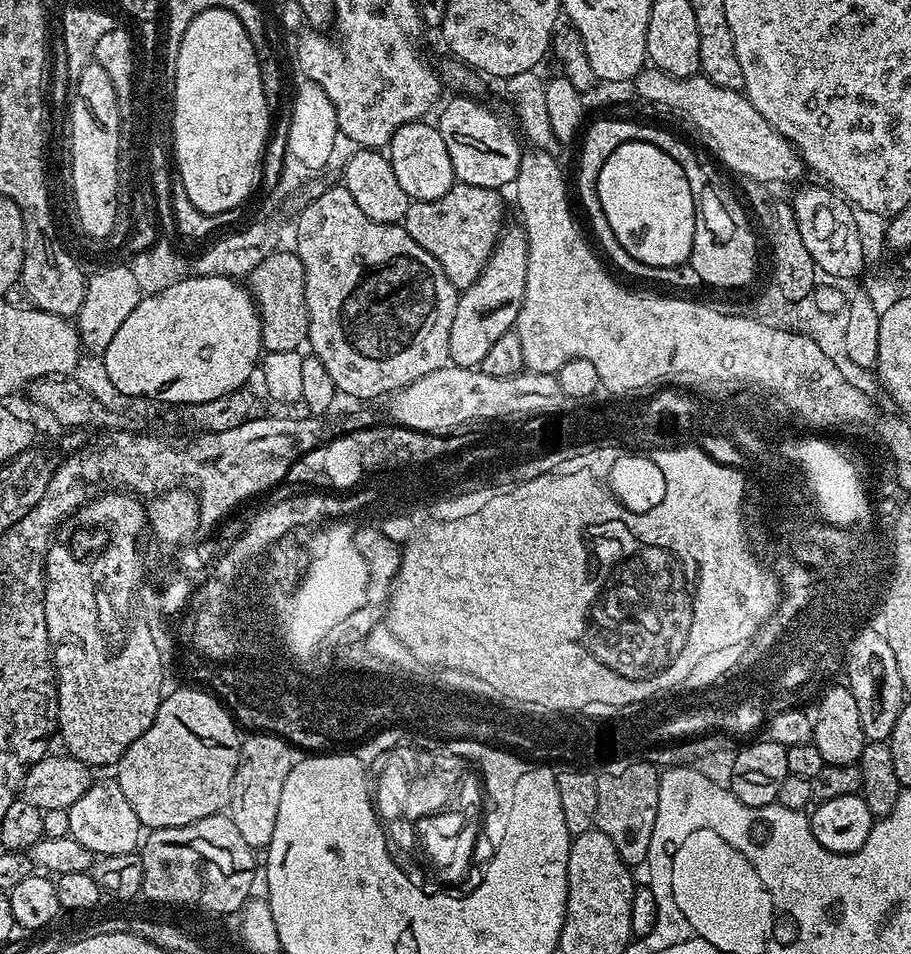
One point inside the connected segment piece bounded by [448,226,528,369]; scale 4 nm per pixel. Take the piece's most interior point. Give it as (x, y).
(484, 311)

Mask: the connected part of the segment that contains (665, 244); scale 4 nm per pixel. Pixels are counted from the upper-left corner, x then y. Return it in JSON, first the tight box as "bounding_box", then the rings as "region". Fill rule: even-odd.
{"bounding_box":[596,140,696,267],"region":[[[631,140],[618,146],[618,150],[606,158],[598,174],[596,189],[606,222],[610,222],[610,230],[614,230],[614,238],[618,238],[626,254],[646,266],[654,267],[673,267],[685,263],[691,257],[696,229],[696,203],[682,166],[678,166],[678,162],[670,158],[664,149],[647,140]]]}

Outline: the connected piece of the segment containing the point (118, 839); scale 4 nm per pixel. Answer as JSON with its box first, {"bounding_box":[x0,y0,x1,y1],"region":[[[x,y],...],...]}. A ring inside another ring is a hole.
{"bounding_box":[68,779,142,857],"region":[[[97,779],[68,809],[70,818],[69,836],[73,836],[86,850],[90,850],[97,857],[110,854],[126,854],[135,852],[142,844],[142,825],[138,814],[134,814],[134,806],[126,802],[126,794],[122,794],[122,786],[118,786],[115,779]]]}

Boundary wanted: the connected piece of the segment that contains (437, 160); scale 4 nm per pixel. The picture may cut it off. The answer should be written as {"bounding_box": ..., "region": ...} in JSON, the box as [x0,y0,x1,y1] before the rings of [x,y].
{"bounding_box":[386,122,457,201],"region":[[[413,122],[403,124],[388,143],[386,155],[394,166],[394,174],[402,190],[406,190],[409,201],[433,200],[442,198],[457,183],[454,166],[450,162],[450,153],[446,150],[446,142],[442,142],[442,134],[435,123]]]}

